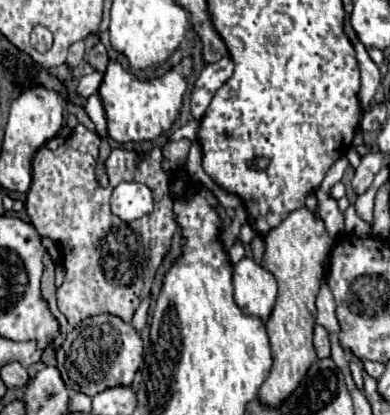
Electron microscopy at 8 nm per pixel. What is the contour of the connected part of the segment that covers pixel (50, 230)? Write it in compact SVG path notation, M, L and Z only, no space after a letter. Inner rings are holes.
M77 124L69 140L57 150L45 146L37 150L33 158L33 180L25 202L27 216L37 232L53 238L61 246L65 280L57 290L57 306L71 326L97 314L113 314L131 322L137 306L149 294L155 272L169 252L171 238L177 230L173 198L169 196L169 176L161 166L161 148L153 148L147 160L139 160L135 152L113 150L109 160L109 186L105 188L95 178L97 158L99 136L83 124ZM123 180L143 182L151 190L155 198L151 216L143 216L135 222L123 222L113 216L109 198L113 188Z

